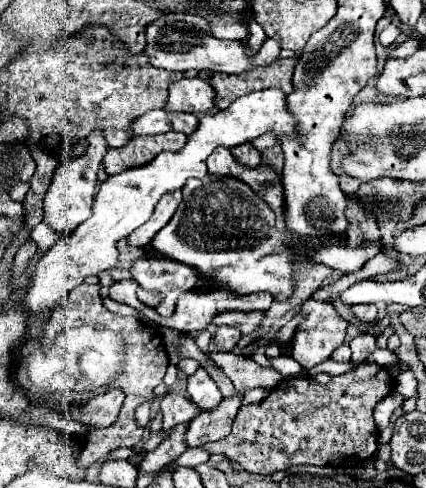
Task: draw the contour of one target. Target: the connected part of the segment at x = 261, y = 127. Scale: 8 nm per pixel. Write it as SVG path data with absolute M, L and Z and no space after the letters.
M277 88L249 92L237 98L227 110L205 114L199 120L195 132L187 136L185 148L179 152L161 152L143 166L127 168L115 176L107 176L107 180L99 184L99 192L91 206L91 218L81 222L67 238L55 242L37 262L31 262L25 270L25 306L35 314L55 310L75 286L83 284L87 276L97 276L105 270L111 270L119 258L117 242L127 238L135 228L151 218L153 208L163 194L183 188L189 178L207 176L205 162L217 146L233 148L237 144L251 142L265 132L275 132L277 138L283 136L283 132L293 134L293 118L285 108L285 94Z

